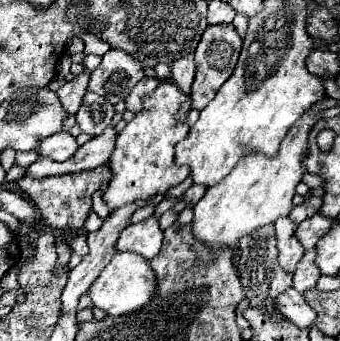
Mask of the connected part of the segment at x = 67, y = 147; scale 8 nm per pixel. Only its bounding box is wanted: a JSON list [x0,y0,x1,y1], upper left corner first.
[38,131,78,161]

